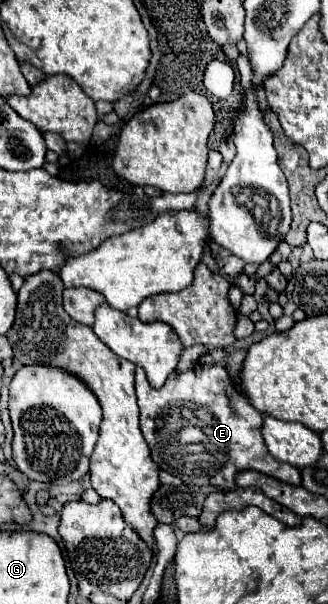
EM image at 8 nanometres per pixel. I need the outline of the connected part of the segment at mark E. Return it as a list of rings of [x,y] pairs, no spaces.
[[[197,363],[193,369],[185,373],[171,373],[161,389],[151,387],[145,371],[137,367],[135,389],[137,389],[137,405],[141,409],[141,431],[151,449],[153,461],[159,465],[159,469],[183,479],[183,483],[195,485],[195,487],[215,485],[215,487],[221,487],[223,491],[233,491],[237,489],[235,475],[239,471],[253,469],[269,477],[281,479],[289,485],[301,485],[301,473],[297,467],[271,459],[271,453],[267,451],[263,437],[261,437],[263,413],[255,411],[247,403],[247,399],[239,395],[237,389],[231,387],[231,379],[221,365]]]

